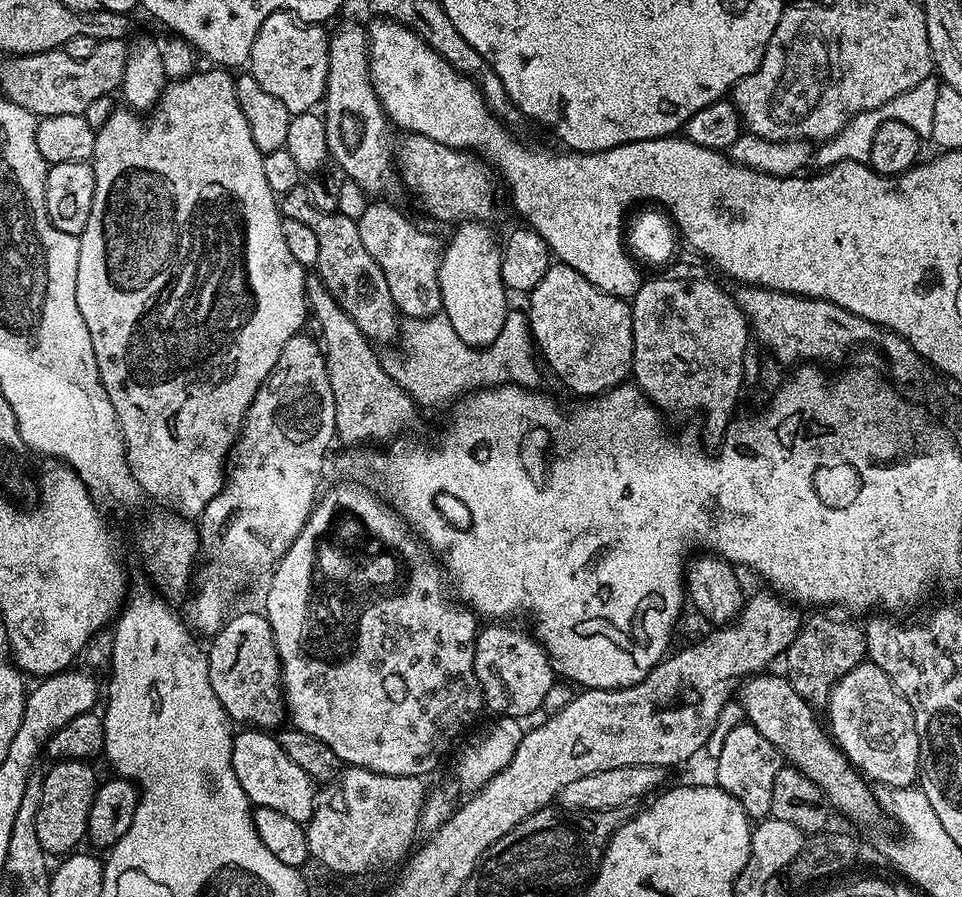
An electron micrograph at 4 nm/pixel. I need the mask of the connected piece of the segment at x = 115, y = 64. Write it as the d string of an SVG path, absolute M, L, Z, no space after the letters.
M102 40L93 47L90 58L79 60L70 58L63 50L54 52L39 52L29 56L19 57L20 72L8 72L4 76L3 95L13 100L18 106L30 110L37 118L45 116L61 116L62 114L74 114L83 116L86 106L94 102L94 98L112 96L124 81L126 70L126 58L128 57L129 45L122 40Z

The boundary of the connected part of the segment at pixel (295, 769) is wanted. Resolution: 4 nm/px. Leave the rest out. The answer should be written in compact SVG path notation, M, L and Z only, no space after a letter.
M264 730L237 731L232 737L232 769L242 790L256 808L278 810L278 814L286 814L286 818L294 818L294 822L307 825L312 811L316 809L317 785L308 777L306 770L302 770L302 766L297 766L290 758L290 754L286 754L286 750L282 750L279 739L275 735Z

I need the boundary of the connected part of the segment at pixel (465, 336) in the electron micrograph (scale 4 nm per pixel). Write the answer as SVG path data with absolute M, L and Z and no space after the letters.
M466 220L456 228L443 245L438 270L438 286L442 294L440 303L442 314L449 320L458 338L470 346L483 349L494 342L502 328L506 306L506 289L500 269L501 245L496 244L487 223L479 220Z

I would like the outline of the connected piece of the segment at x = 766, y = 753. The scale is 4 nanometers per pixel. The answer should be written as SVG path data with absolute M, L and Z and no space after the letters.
M749 722L740 723L726 735L721 753L714 757L716 764L715 783L726 794L738 798L749 821L759 822L771 817L770 798L774 795L774 778L782 766L778 749L766 740Z

